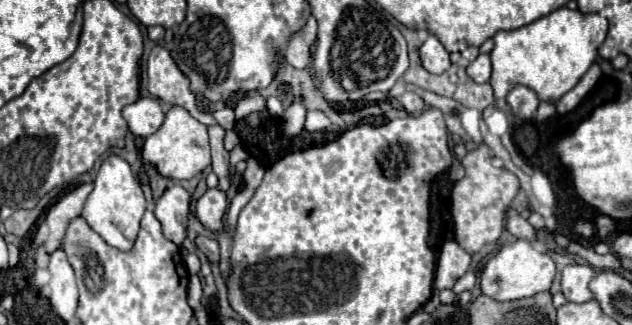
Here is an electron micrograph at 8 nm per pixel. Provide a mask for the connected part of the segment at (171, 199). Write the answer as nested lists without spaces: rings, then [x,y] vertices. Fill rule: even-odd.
[[[172,185],[164,191],[164,195],[156,201],[156,219],[162,225],[162,233],[180,245],[186,239],[186,221],[190,211],[190,193],[180,187]]]

